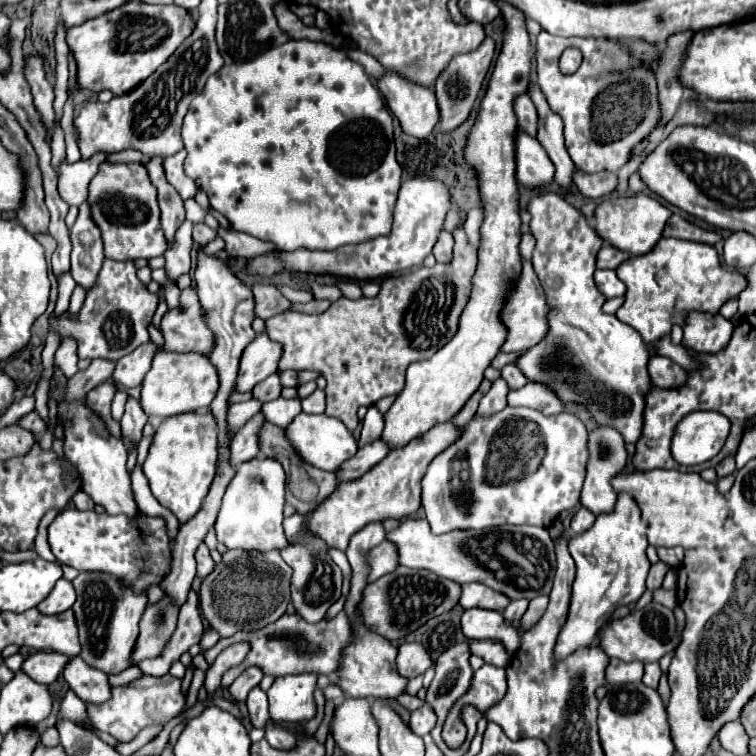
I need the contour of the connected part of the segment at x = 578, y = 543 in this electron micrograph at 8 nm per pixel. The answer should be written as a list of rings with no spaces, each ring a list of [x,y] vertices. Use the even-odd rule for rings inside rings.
[[[620,492],[616,506],[608,514],[596,516],[594,526],[580,536],[568,538],[568,550],[576,562],[576,580],[572,590],[570,614],[556,642],[556,656],[566,658],[574,650],[590,646],[596,632],[614,614],[618,606],[636,602],[646,590],[650,562],[646,558],[646,524],[640,508],[630,494]],[[588,558],[594,558],[592,564]]]

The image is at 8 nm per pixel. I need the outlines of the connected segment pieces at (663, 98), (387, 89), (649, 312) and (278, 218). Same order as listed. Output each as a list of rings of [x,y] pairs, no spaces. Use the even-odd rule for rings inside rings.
[[[678,32],[666,40],[660,52],[658,60],[658,70],[656,70],[656,82],[658,82],[658,100],[660,100],[660,120],[658,128],[664,128],[670,118],[676,114],[676,108],[682,102],[684,88],[678,82],[678,70],[684,58],[686,44],[690,42],[694,32]]]
[[[386,72],[378,80],[378,88],[386,98],[388,108],[400,120],[406,134],[414,138],[428,138],[440,120],[438,102],[434,90],[420,84],[412,84],[396,72]]]
[[[660,238],[648,254],[632,256],[620,264],[616,274],[628,288],[626,300],[616,316],[624,324],[630,324],[646,344],[668,336],[674,324],[684,326],[684,320],[692,310],[718,314],[722,304],[736,298],[748,286],[744,274],[724,268],[714,246],[676,238]]]
[[[288,40],[286,44],[280,44],[264,52],[252,62],[222,66],[220,72],[208,78],[204,90],[192,100],[190,110],[184,116],[182,140],[184,140],[184,148],[188,150],[184,170],[192,180],[196,180],[198,188],[202,188],[208,194],[212,208],[218,210],[222,216],[226,216],[234,230],[246,232],[260,240],[274,242],[282,252],[294,252],[298,248],[336,250],[348,244],[360,244],[378,236],[386,236],[392,226],[392,212],[398,198],[400,174],[402,174],[402,168],[396,162],[396,150],[394,150],[394,138],[392,138],[392,116],[388,114],[388,108],[384,106],[380,92],[374,88],[364,68],[358,62],[350,60],[346,52],[336,50],[324,42]]]

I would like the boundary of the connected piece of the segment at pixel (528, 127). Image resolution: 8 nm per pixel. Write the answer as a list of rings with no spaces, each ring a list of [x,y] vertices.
[[[522,94],[516,98],[516,116],[518,116],[518,126],[522,132],[528,132],[532,138],[536,138],[536,124],[538,124],[538,112],[534,102],[530,100],[528,94]]]

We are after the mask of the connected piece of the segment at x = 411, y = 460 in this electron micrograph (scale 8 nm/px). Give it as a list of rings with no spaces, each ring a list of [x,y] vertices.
[[[452,422],[436,424],[424,436],[410,440],[404,448],[394,448],[388,456],[370,468],[364,476],[356,480],[346,480],[336,486],[336,492],[320,504],[320,508],[312,510],[308,518],[308,530],[314,536],[320,536],[330,548],[346,550],[348,540],[354,532],[364,528],[370,522],[382,522],[388,518],[406,518],[420,508],[420,480],[430,464],[430,460],[448,448],[460,436],[460,428]]]

